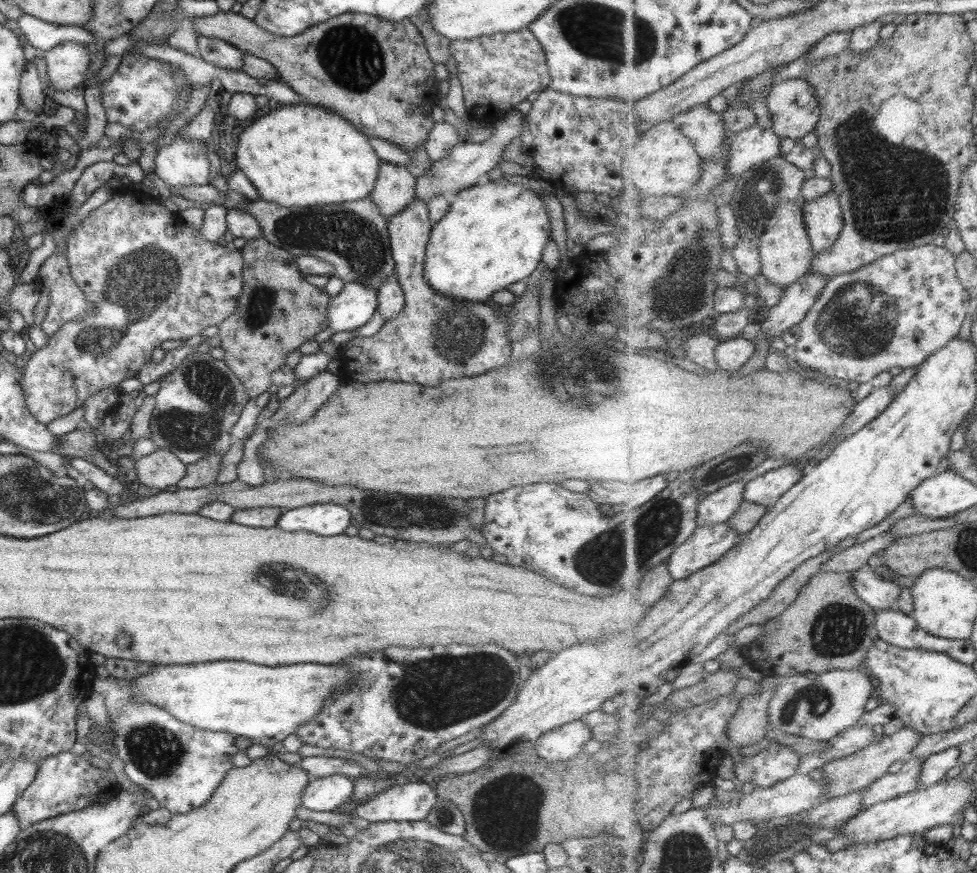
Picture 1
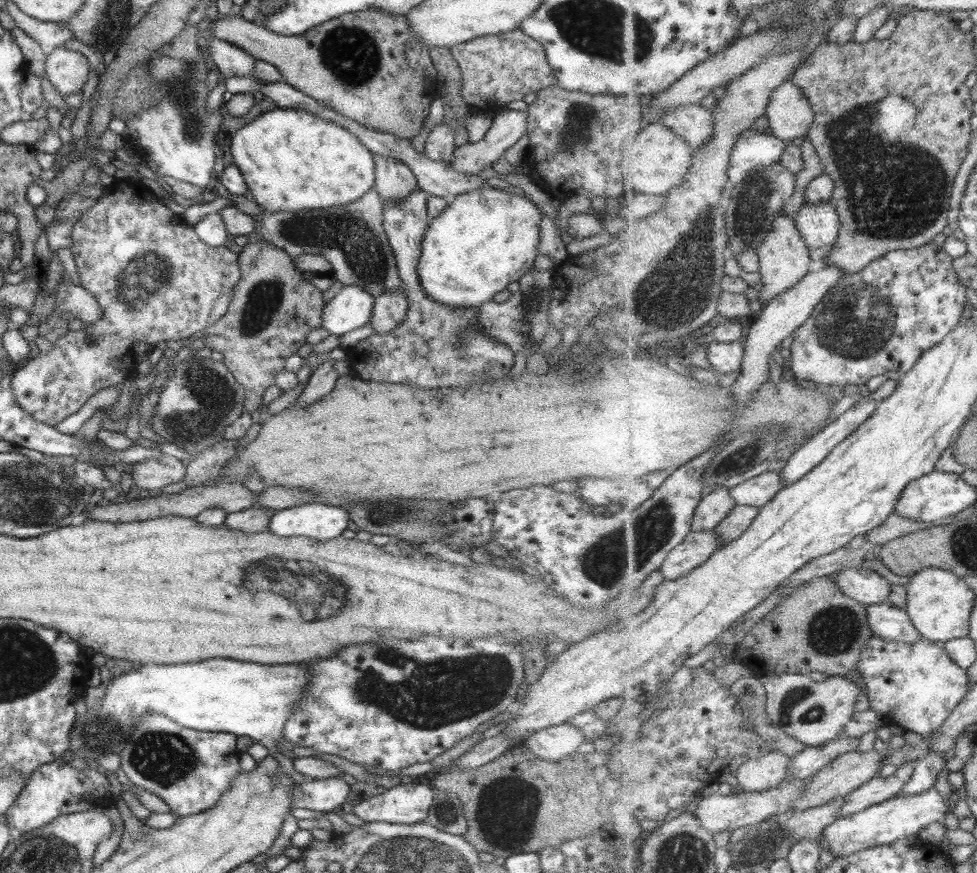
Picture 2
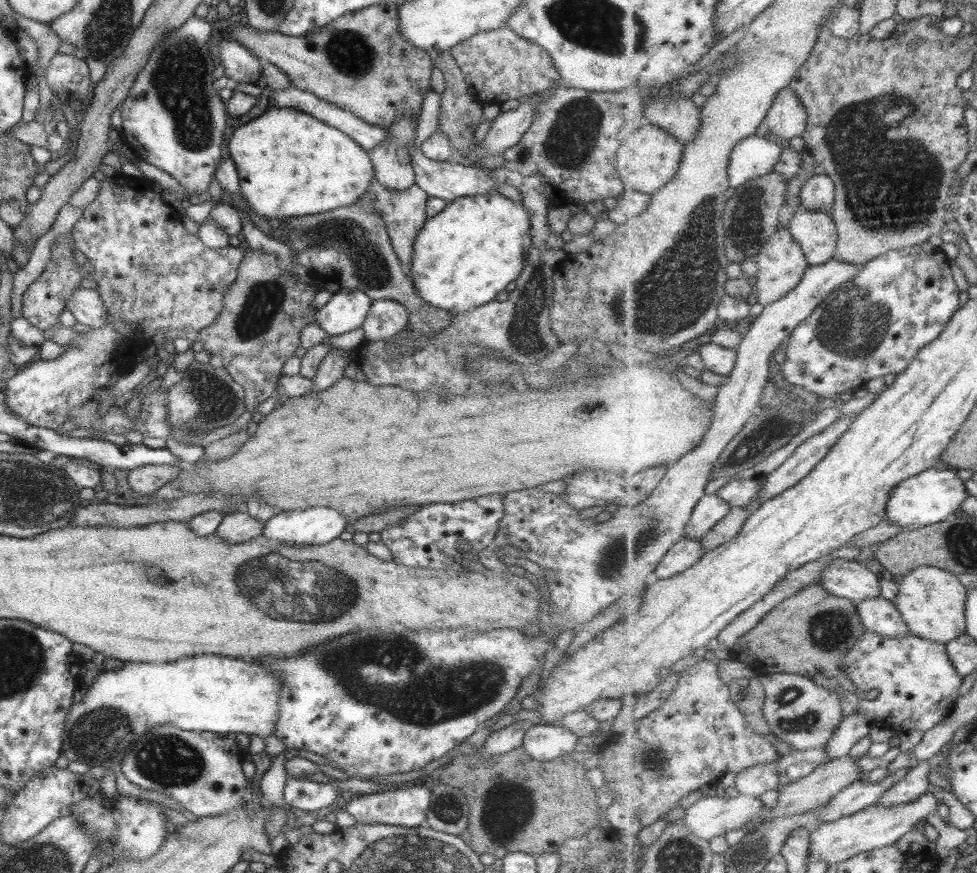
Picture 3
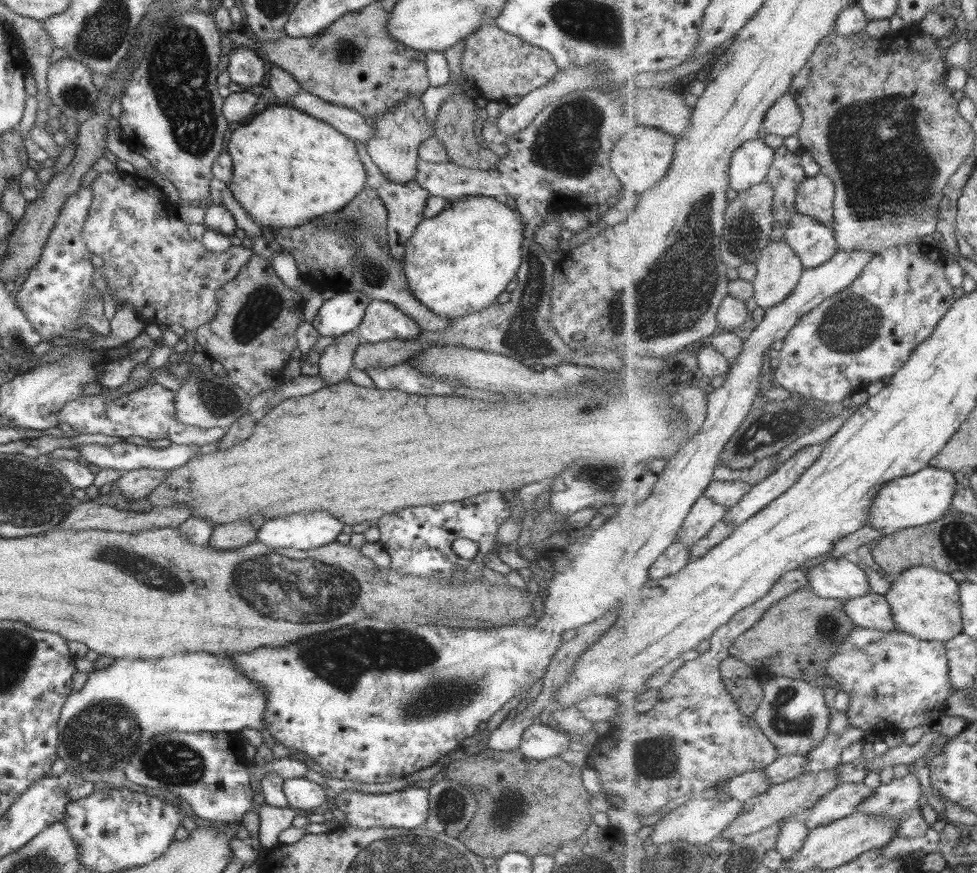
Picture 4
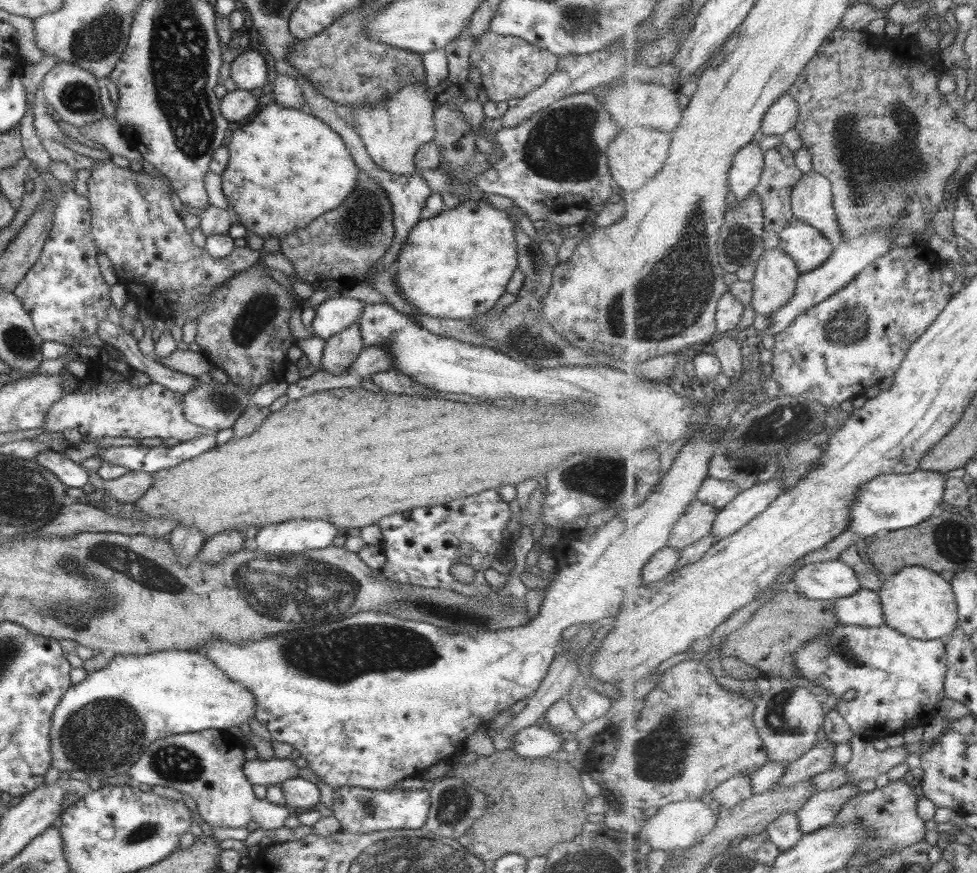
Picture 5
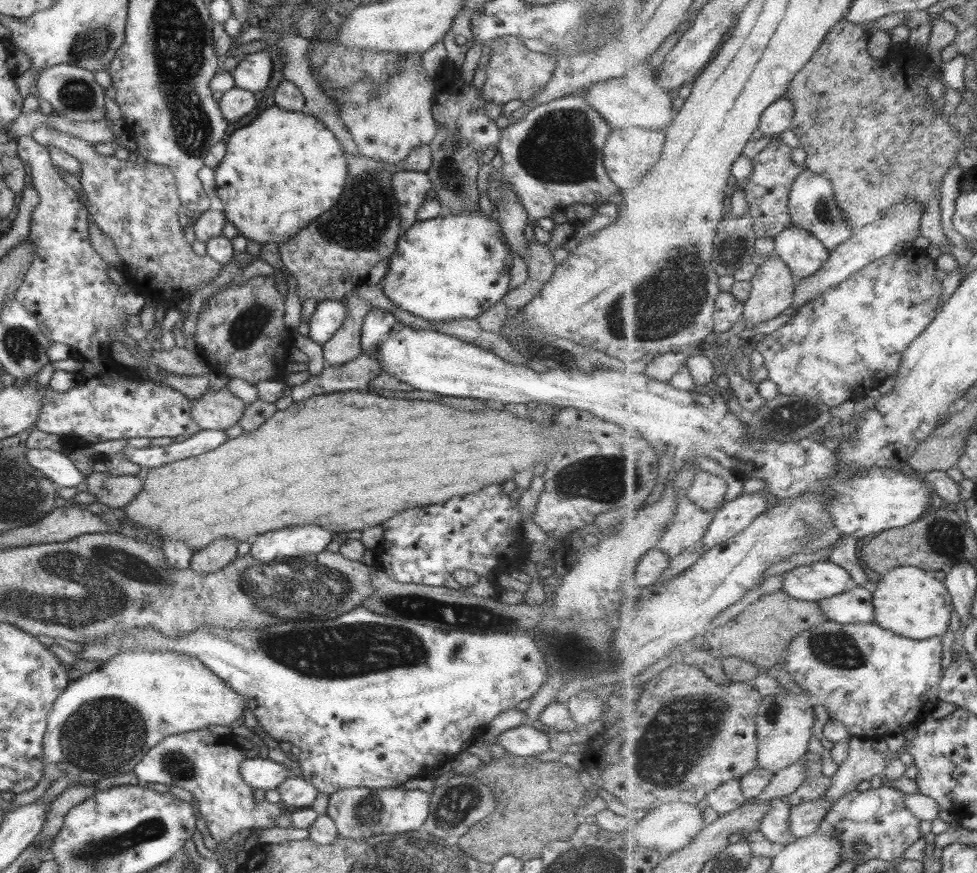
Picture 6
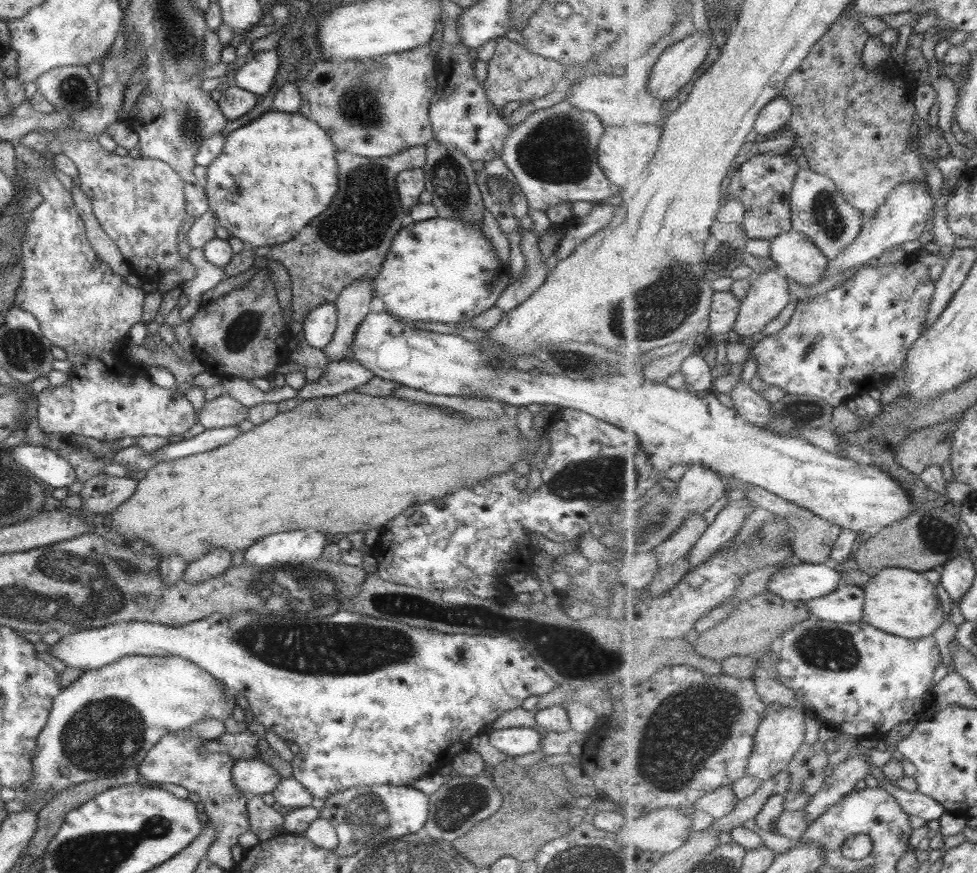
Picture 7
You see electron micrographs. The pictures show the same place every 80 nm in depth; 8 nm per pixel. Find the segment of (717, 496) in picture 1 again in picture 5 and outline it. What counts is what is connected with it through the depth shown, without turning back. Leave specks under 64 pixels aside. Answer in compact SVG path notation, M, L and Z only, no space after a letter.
M696 499L671 531L669 546L684 549L711 534L720 509Z

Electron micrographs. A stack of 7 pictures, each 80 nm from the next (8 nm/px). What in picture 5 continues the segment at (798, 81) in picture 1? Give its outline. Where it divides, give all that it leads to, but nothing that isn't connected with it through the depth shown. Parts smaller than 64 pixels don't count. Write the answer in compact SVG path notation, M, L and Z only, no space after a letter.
M789 93L783 95L765 115L762 132L781 136L789 130L795 130L799 115L799 103Z

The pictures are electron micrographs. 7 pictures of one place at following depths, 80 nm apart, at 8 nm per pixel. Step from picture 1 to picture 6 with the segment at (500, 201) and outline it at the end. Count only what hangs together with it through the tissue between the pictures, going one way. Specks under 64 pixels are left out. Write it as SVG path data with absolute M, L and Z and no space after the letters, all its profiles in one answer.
M480 210L439 216L416 221L400 234L394 252L387 258L387 272L380 281L381 290L387 300L397 308L421 316L429 322L443 322L455 319L475 319L491 308L508 292L511 252L505 249L505 237L501 235L499 223L492 216L485 217Z

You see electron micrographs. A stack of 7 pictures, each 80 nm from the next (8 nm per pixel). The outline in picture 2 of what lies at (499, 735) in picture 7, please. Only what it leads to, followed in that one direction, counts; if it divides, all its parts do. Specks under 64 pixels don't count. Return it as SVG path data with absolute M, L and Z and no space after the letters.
M563 723L537 730L524 742L526 748L539 760L557 762L559 759L575 757L583 735L575 727Z

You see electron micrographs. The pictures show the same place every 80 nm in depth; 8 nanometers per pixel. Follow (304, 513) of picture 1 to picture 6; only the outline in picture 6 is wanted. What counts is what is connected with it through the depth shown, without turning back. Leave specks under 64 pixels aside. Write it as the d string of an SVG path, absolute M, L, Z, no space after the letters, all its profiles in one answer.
M295 526L252 537L249 556L265 563L288 562L325 550L331 532L319 526Z

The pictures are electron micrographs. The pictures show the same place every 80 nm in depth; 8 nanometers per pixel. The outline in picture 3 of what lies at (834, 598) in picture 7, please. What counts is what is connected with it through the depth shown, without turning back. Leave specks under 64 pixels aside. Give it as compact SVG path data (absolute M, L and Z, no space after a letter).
M881 596L856 602L859 616L867 630L889 638L904 637L910 633L897 605Z

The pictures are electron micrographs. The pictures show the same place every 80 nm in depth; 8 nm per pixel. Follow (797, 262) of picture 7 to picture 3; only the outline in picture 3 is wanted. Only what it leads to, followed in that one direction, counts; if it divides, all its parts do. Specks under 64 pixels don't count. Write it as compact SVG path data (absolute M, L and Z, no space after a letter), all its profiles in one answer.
M801 209L788 222L788 228L811 266L836 258L839 234L833 215Z

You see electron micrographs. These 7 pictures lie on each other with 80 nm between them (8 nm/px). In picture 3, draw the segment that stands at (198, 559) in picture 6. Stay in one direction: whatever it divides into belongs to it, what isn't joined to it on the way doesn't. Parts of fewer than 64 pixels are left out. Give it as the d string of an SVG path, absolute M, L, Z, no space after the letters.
M244 509L223 514L214 535L229 544L237 544L261 535L263 520L250 517Z

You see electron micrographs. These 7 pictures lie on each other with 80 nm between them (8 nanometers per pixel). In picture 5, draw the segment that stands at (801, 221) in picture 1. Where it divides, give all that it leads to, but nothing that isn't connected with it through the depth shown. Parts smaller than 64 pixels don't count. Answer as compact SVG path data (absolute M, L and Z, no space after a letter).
M781 246L765 250L757 264L758 269L752 281L752 306L757 314L771 318L789 304L802 273L795 259Z

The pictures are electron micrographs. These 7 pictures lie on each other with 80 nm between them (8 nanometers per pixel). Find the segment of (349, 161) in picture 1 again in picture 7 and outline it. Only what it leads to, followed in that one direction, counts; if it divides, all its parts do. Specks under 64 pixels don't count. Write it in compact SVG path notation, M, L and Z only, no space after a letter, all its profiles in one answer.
M265 110L257 122L249 122L227 134L221 152L205 168L203 194L213 219L227 231L229 238L239 239L251 250L268 245L278 246L294 239L313 216L327 208L337 190L335 148L323 129L319 130L317 126L299 112Z

